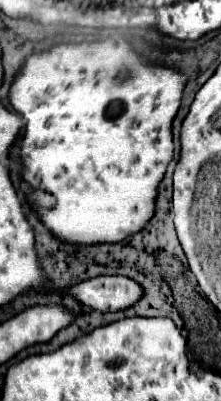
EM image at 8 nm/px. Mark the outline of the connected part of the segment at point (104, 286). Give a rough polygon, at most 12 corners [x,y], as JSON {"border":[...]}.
{"border":[[94,277],[74,287],[90,309],[122,311],[142,297],[128,277]]}

